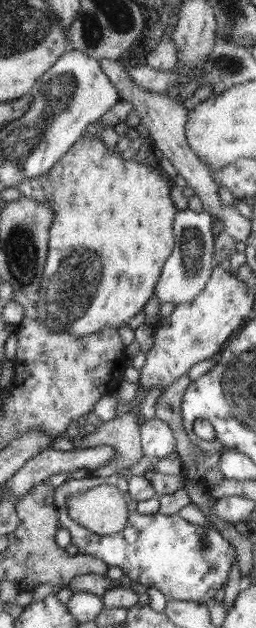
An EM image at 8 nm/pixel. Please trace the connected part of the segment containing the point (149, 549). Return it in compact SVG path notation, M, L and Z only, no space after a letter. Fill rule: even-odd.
M88 475L84 479L68 479L54 491L54 505L60 527L68 529L71 542L78 548L78 554L98 556L109 566L116 565L132 582L155 587L164 593L167 600L195 601L209 604L220 588L227 585L232 563L237 562L236 547L222 537L222 534L207 526L189 523L178 514L166 515L158 512L152 515L138 513L137 501L129 496L128 480L124 476L106 478ZM98 485L114 485L120 489L127 501L128 519L124 529L115 535L98 535L74 521L67 512L66 500L76 493L86 493ZM206 538L208 544L202 544Z

